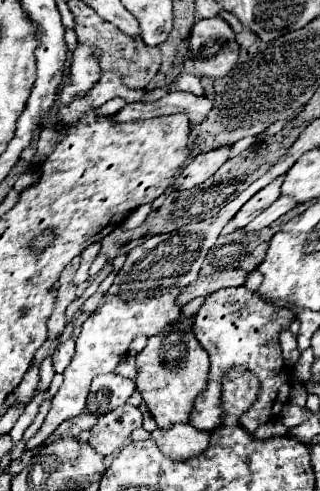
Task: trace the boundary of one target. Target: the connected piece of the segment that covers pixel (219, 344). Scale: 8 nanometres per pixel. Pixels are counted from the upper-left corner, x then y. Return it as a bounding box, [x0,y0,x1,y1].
[190,287,294,433]

